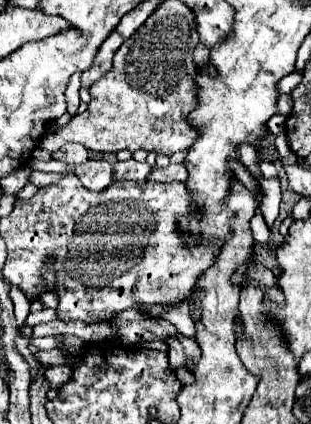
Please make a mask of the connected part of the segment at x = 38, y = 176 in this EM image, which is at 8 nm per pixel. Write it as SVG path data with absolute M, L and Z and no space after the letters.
M33 170L33 172L31 172L31 176L29 176L29 182L31 182L31 184L35 184L37 188L41 188L41 186L45 186L45 184L51 184L51 182L59 180L59 178L61 178L61 174L47 174L47 172Z

